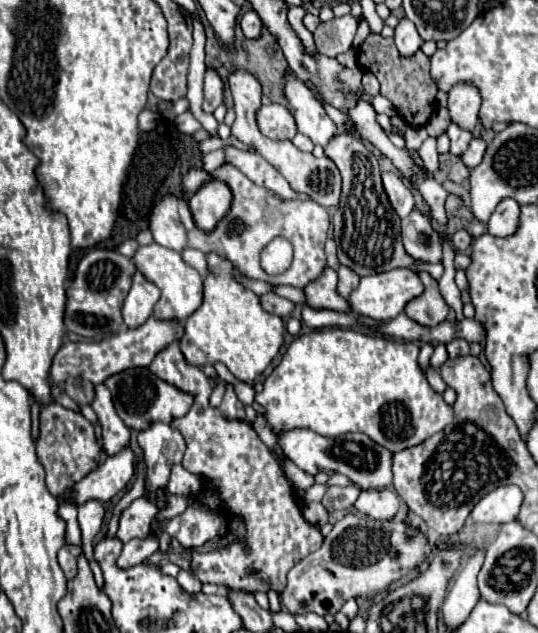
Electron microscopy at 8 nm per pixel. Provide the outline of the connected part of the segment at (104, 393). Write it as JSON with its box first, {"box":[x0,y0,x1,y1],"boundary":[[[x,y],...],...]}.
{"box":[92,384,130,456],"boundary":[[[104,384],[96,386],[96,400],[92,402],[92,408],[98,416],[98,422],[102,426],[102,450],[106,456],[114,456],[120,450],[124,450],[130,444],[130,430],[126,424],[118,418],[114,406],[112,406],[112,396]]]}

